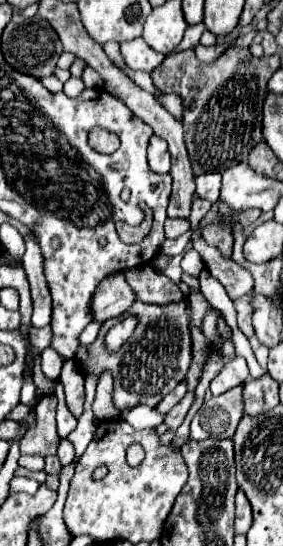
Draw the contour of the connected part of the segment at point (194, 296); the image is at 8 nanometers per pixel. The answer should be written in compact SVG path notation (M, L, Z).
M193 289L189 293L189 301L191 301L191 311L193 311L193 321L199 327L201 319L203 319L203 311L209 307L209 303L207 303L207 299L199 291L193 291Z

